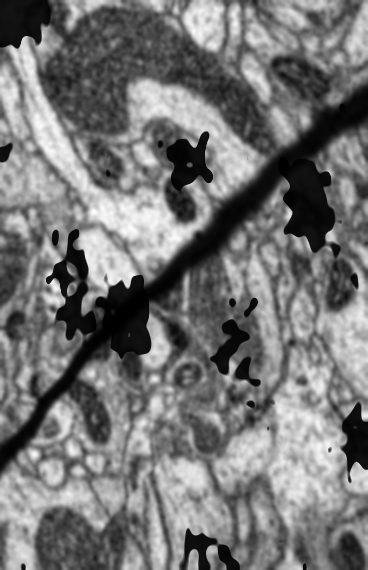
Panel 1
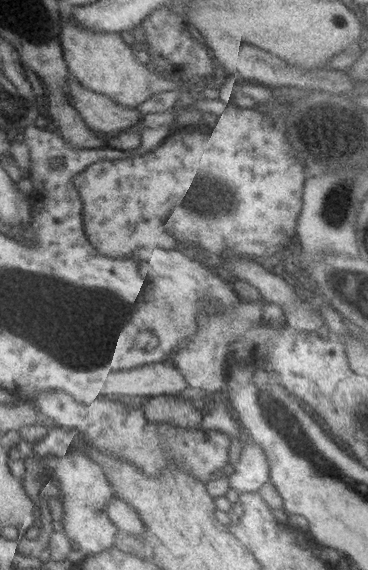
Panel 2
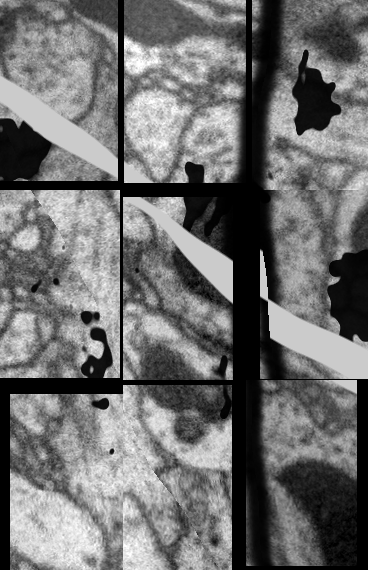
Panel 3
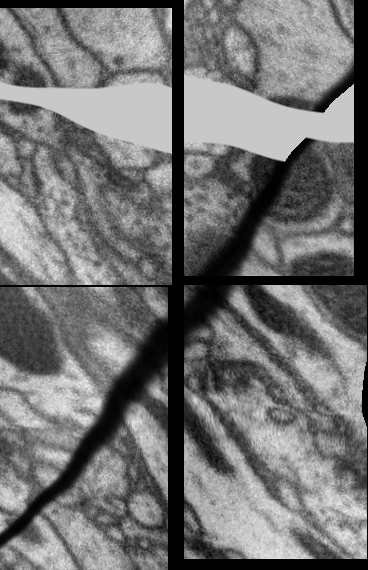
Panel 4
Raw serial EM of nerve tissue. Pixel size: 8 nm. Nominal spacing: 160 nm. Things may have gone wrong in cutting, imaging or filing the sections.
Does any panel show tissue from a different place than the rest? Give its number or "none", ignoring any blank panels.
1

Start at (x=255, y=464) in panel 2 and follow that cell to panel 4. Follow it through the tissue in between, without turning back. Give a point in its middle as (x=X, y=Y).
(x=144, y=508)

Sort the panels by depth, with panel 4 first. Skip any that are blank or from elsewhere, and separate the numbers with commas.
4, 2, 3

